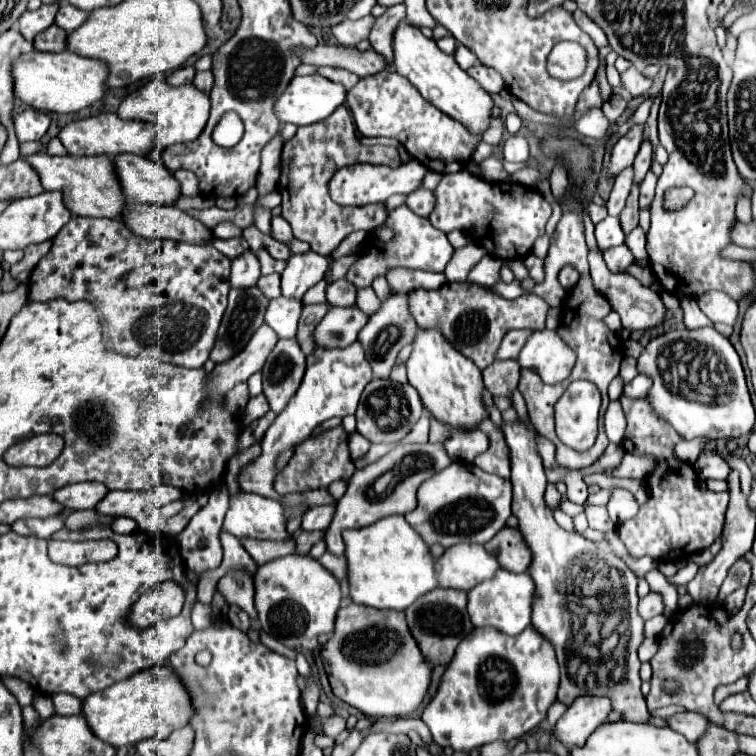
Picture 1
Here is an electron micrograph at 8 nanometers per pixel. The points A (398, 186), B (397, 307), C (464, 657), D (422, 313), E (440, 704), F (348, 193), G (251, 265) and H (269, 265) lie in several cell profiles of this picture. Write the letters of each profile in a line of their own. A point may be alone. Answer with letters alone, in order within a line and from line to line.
A F
B
C E
D
G
H

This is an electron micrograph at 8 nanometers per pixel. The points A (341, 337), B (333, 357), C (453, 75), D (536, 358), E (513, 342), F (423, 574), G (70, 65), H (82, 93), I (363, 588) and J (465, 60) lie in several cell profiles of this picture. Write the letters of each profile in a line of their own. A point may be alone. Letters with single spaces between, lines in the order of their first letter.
A
B
C
D
E
F I
G H
J

